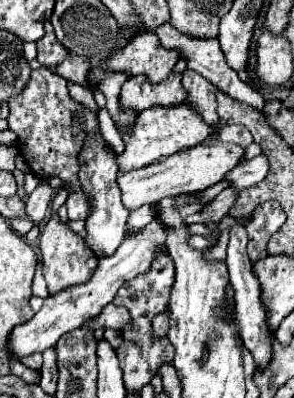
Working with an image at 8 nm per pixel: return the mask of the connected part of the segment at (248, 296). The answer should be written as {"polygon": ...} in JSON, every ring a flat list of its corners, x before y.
{"polygon":[[234,223,234,225,228,227,228,235,230,235,230,243,228,243,226,265,228,265,228,273,230,273,230,283,234,287,234,301,236,301,234,321,236,321,238,329,240,329,242,343,252,351,256,365,266,367,266,363,272,357,270,333,266,333,266,325,262,325,262,303,258,301,258,281,254,281,252,263,250,263,248,253,246,253,246,241,248,241,246,229,240,223]]}

